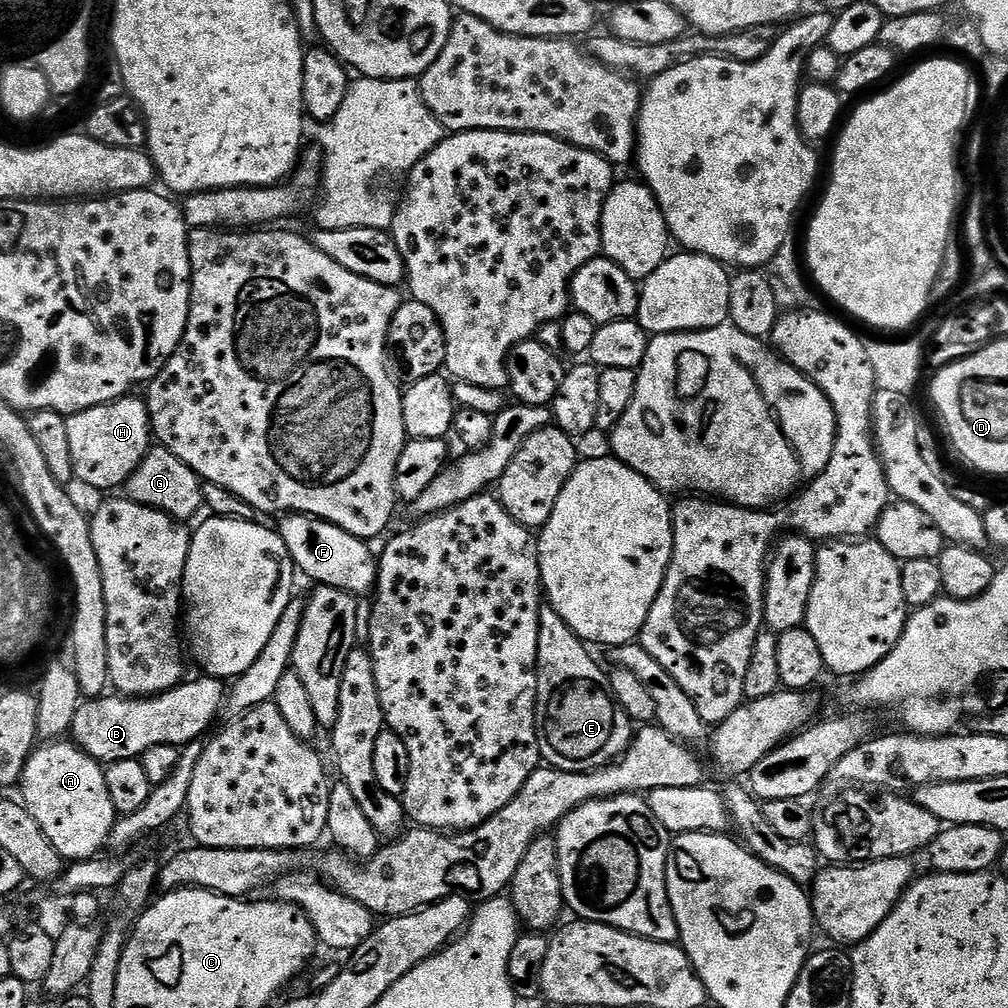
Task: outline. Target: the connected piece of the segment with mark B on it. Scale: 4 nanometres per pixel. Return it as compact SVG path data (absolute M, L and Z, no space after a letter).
M200 674L197 680L185 679L177 688L171 688L157 696L141 698L139 696L105 694L88 698L78 706L77 713L74 714L70 736L77 748L105 766L114 762L141 759L146 754L146 750L150 750L154 746L174 746L181 749L184 745L209 735L208 727L215 722L216 716L218 720L221 715L225 695L226 684L223 679Z

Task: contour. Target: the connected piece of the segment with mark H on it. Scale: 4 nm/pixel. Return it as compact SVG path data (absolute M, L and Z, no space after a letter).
M129 394L121 398L121 400L115 400L114 402L106 402L102 406L94 406L90 410L82 410L81 412L75 412L74 415L67 417L66 419L66 431L70 437L70 455L74 462L74 477L77 481L81 480L88 488L116 488L119 486L127 485L128 479L134 474L134 470L138 470L138 466L142 462L142 458L146 458L150 445L153 443L154 437L152 434L152 423L148 417L148 406L143 399L140 400L136 397L136 394Z

